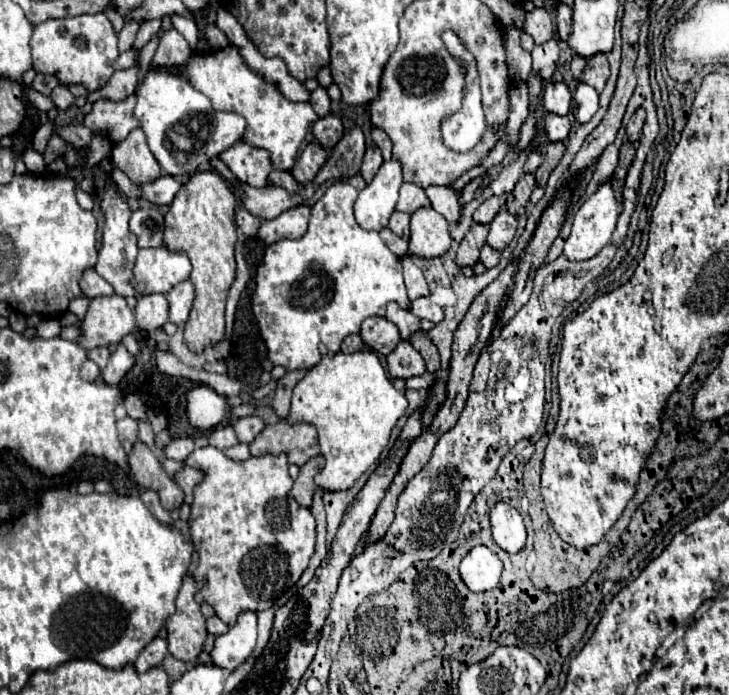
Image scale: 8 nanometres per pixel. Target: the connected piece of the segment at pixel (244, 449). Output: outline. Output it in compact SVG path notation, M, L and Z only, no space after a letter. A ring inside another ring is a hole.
M236 444L232 448L226 448L224 454L236 462L242 462L242 460L248 460L250 458L250 450L248 450L248 444Z

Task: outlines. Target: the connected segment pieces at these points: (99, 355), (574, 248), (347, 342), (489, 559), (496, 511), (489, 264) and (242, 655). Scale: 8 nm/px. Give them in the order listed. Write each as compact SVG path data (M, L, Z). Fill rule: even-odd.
M94 348L94 350L90 350L88 352L88 358L90 360L94 360L100 368L104 368L106 366L106 362L108 362L108 358L110 358L110 350L108 348Z
M608 182L600 184L600 188L580 206L580 210L574 216L572 232L570 232L570 236L568 236L568 240L564 244L566 258L568 260L588 260L588 258L596 256L610 242L610 236L614 232L618 214L620 214L620 206L618 206L618 202L614 198L614 190L610 188Z
M350 334L350 336L346 336L344 338L344 342L342 342L342 352L344 354L352 354L352 352L360 352L364 348L364 342L362 342L362 338L358 336L358 334Z
M474 546L460 562L460 576L472 592L484 592L498 586L502 562L486 546Z
M498 502L490 512L490 524L492 524L492 536L502 550L516 554L524 548L526 528L522 516L514 506Z
M484 244L480 248L480 262L486 266L486 268L494 268L500 260L500 252L498 250L492 250L488 244Z
M246 610L238 616L236 624L228 632L216 636L210 658L216 666L236 670L256 646L256 614Z

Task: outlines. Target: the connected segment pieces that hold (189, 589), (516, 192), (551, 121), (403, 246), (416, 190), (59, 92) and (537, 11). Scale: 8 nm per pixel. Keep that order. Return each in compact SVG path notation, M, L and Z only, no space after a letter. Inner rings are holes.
M186 576L176 598L176 612L166 620L168 652L188 664L196 664L196 656L202 652L206 640L206 618L200 612L200 604L194 600L200 582Z
M524 174L524 176L516 182L514 190L508 194L508 200L506 200L506 206L508 206L508 212L510 212L510 214L518 214L518 212L528 204L534 186L536 186L534 174Z
M546 112L542 122L544 122L544 130L546 130L548 140L564 140L570 132L570 120L566 116Z
M382 228L380 230L380 238L384 240L384 244L396 254L396 256L406 256L408 254L408 242L400 236L396 236L392 230L388 228Z
M408 182L402 184L396 210L406 212L406 214L412 214L418 208L430 208L430 200L424 194L424 188L420 188L416 184L408 184Z
M56 86L56 88L52 90L50 98L52 98L52 102L56 104L56 108L60 108L60 110L66 110L68 106L74 104L74 96L70 94L70 90L68 90L66 86Z
M534 8L526 12L522 30L528 32L536 44L544 44L552 38L552 18L544 8Z

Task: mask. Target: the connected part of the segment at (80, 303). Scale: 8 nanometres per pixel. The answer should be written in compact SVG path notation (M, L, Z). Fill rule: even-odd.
M86 296L74 298L74 300L70 302L68 310L70 310L70 312L74 312L74 314L82 320L82 318L84 318L84 314L86 314L86 306L88 306L88 302L90 302L90 298L86 298Z

